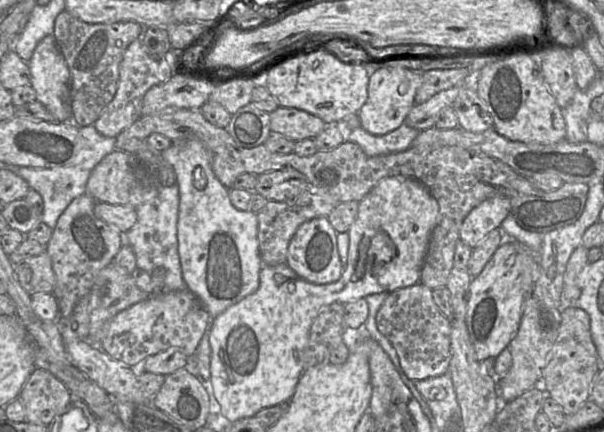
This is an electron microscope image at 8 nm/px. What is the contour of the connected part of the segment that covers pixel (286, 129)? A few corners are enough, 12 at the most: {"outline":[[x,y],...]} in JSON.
{"outline":[[279,106],[271,132],[294,142],[314,139],[327,126],[321,118]]}

